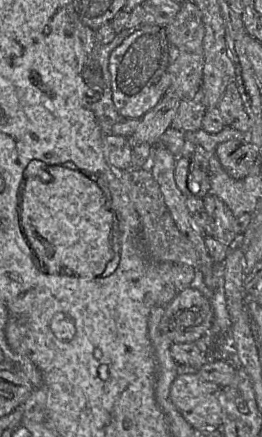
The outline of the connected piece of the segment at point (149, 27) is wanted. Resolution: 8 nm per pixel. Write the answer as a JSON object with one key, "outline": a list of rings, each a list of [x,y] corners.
{"outline":[[[141,23],[110,54],[113,103],[123,118],[141,119],[160,101],[170,86],[168,40],[165,26]]]}

